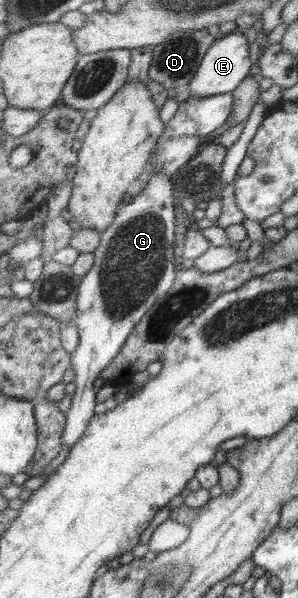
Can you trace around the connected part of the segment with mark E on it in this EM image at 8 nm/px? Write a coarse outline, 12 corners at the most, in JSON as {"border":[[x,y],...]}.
{"border":[[238,28],[206,49],[190,95],[232,92],[249,74],[249,43]]}

